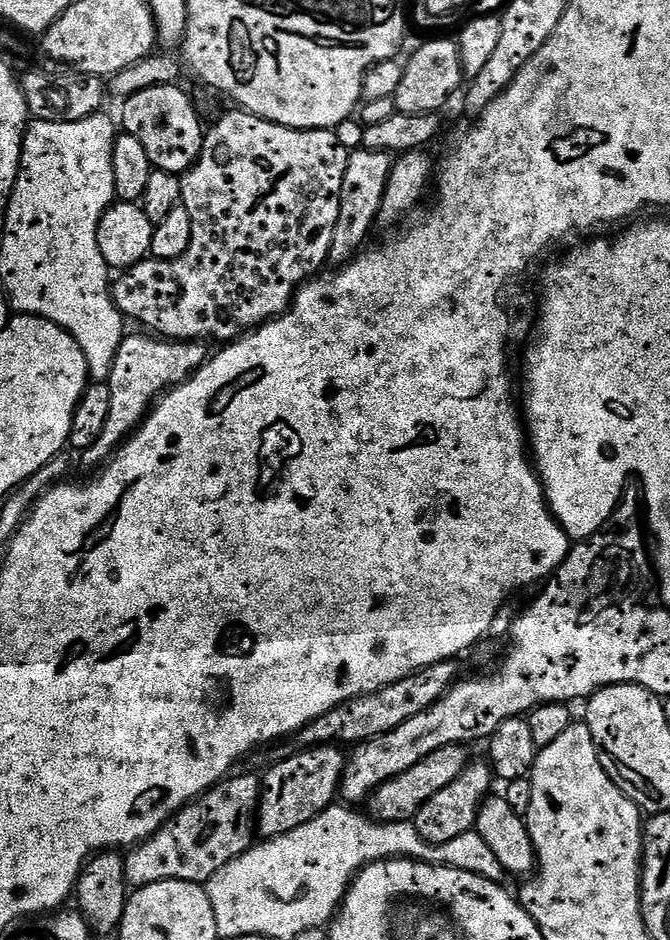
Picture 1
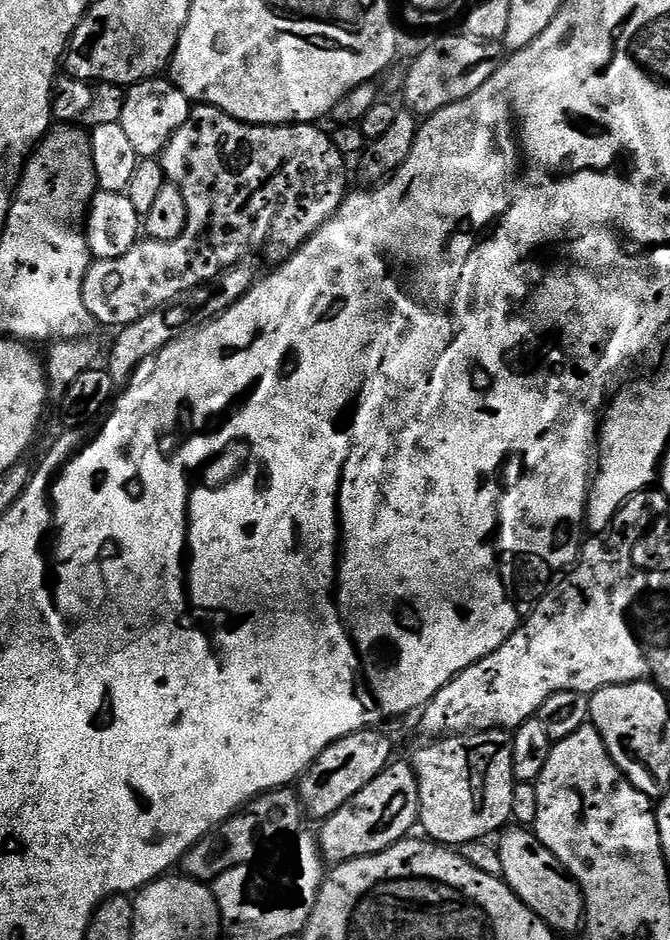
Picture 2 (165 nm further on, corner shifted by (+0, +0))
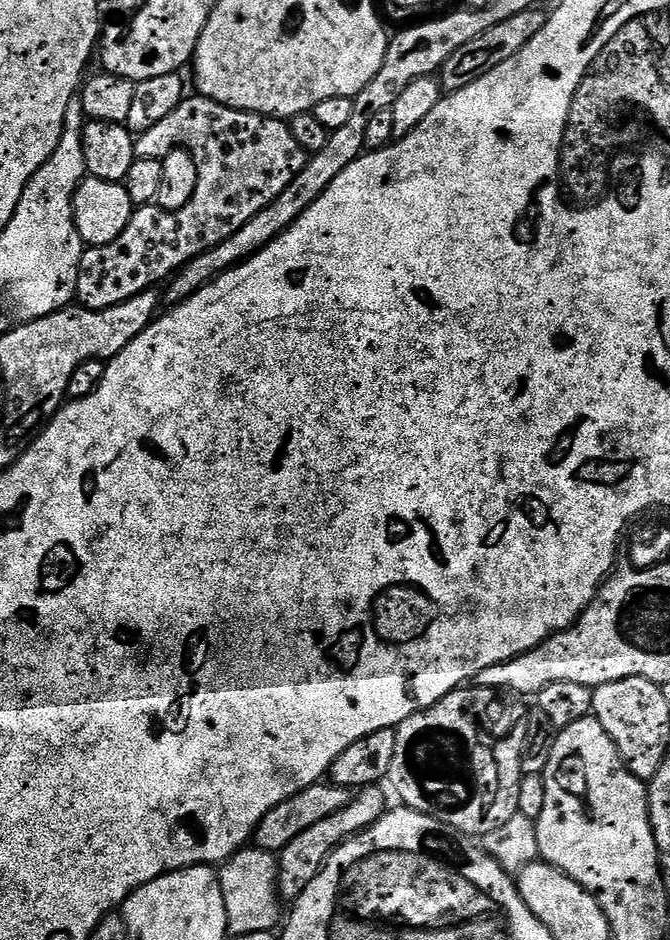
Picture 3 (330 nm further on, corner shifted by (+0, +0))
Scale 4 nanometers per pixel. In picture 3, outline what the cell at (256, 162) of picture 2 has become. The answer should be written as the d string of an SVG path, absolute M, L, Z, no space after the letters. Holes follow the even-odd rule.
M199 94L189 95L180 103L178 110L174 110L174 114L150 126L150 130L139 133L135 142L137 157L163 158L175 148L188 151L198 166L198 190L194 190L194 198L190 198L190 202L186 202L186 206L177 212L167 212L155 204L137 207L126 230L122 230L114 242L97 248L85 247L78 266L76 287L76 300L82 308L106 310L142 294L147 288L163 285L191 260L226 242L230 234L238 234L238 230L242 230L242 226L246 226L246 222L250 222L258 210L266 210L266 206L270 206L270 202L274 202L278 194L282 194L282 190L294 182L296 175L308 165L310 159L309 153L305 152L298 138L294 138L291 127L283 119L243 112Z

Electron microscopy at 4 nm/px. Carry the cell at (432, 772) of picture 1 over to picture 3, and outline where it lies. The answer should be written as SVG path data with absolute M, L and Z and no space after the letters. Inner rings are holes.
M380 786L359 789L347 806L338 810L338 814L330 814L330 818L310 826L310 830L298 834L298 838L294 838L290 846L279 852L276 862L276 891L281 901L296 901L306 890L306 886L310 886L310 882L318 878L318 874L324 868L324 861L335 852L339 844L344 843L351 836L366 831L370 825L384 817L389 804L382 789L383 787Z

